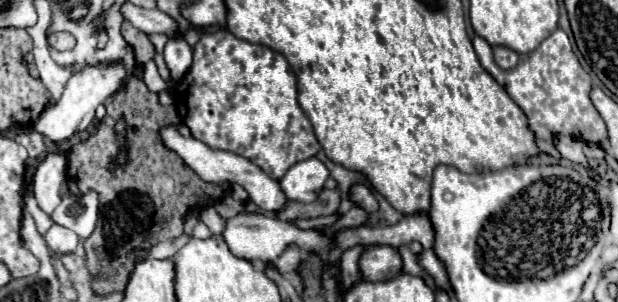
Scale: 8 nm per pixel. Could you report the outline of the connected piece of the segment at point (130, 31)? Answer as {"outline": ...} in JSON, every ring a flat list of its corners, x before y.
{"outline":[[124,24,124,26,122,26,122,36,124,36,124,40,132,46,136,62,146,64,148,60,154,58,156,48,154,48,154,44,148,40,148,34,140,32,140,30,138,30,136,26,132,26,132,24]]}

